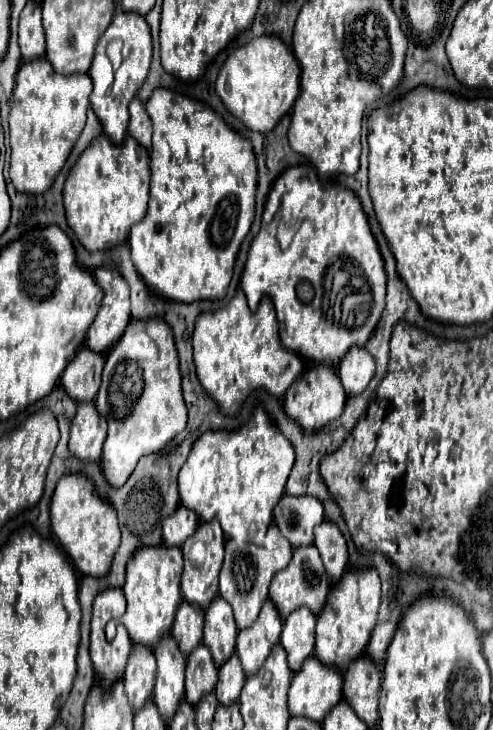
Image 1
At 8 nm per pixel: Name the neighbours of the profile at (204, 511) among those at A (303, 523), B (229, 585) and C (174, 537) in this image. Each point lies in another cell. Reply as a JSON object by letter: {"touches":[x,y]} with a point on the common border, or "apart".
{"A":{"touches":[274,508]},"B":{"touches":[240,539]},"C":{"touches":[192,509]}}

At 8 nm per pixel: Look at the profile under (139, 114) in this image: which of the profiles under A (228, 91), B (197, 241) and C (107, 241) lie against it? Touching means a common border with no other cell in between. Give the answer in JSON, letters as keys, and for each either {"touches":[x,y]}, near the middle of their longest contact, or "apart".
{"A":"apart","B":{"touches":[151,125]},"C":{"touches":[137,141]}}

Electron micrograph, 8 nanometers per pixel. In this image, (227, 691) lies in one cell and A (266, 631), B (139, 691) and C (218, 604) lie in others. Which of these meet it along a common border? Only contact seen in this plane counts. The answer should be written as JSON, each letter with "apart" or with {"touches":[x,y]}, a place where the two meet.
{"A":{"touches":[240,664]},"B":"apart","C":{"touches":[227,659]}}

